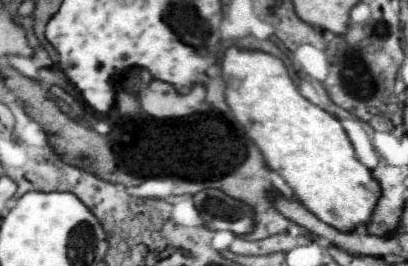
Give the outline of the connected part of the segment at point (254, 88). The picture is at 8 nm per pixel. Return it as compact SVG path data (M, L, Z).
M233 45L221 61L221 75L227 83L225 101L235 119L259 147L267 167L285 179L295 197L321 221L341 231L365 225L381 189L371 171L357 161L341 121L307 101L289 77L283 61L271 53Z

